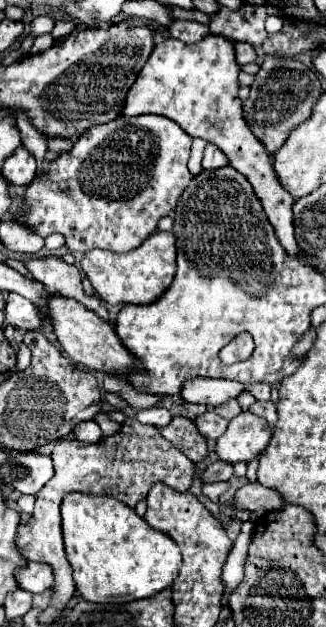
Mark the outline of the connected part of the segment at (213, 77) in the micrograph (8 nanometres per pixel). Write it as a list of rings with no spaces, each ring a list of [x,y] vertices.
[[[209,33],[201,41],[189,45],[169,37],[155,45],[151,57],[137,75],[133,87],[127,93],[123,115],[163,115],[173,119],[191,137],[201,137],[209,143],[215,143],[227,155],[229,165],[243,173],[257,191],[269,223],[275,227],[275,235],[287,255],[291,259],[299,259],[299,245],[293,233],[295,199],[289,197],[285,187],[277,181],[269,155],[265,153],[261,141],[253,137],[249,125],[243,119],[243,101],[237,95],[239,71],[241,67],[235,59],[235,45],[221,35]]]

